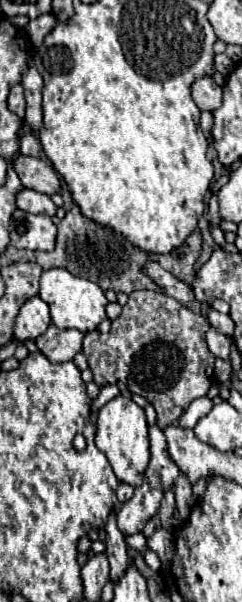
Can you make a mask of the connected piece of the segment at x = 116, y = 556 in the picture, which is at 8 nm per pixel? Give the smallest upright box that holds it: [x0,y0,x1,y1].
[107,513,131,583]

